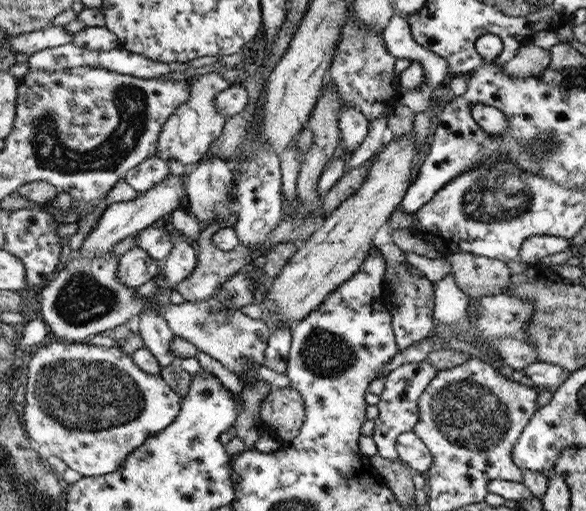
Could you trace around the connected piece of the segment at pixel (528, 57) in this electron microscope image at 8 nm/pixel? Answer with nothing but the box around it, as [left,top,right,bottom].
[502,44,550,78]

